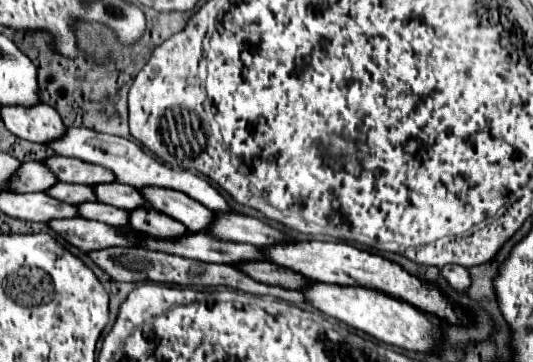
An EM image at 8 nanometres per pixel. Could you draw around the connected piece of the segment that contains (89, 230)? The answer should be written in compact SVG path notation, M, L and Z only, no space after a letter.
M77 218L77 220L51 220L49 228L61 234L71 246L89 252L109 246L133 246L135 238L125 238L113 230L113 226L107 226L103 222Z

